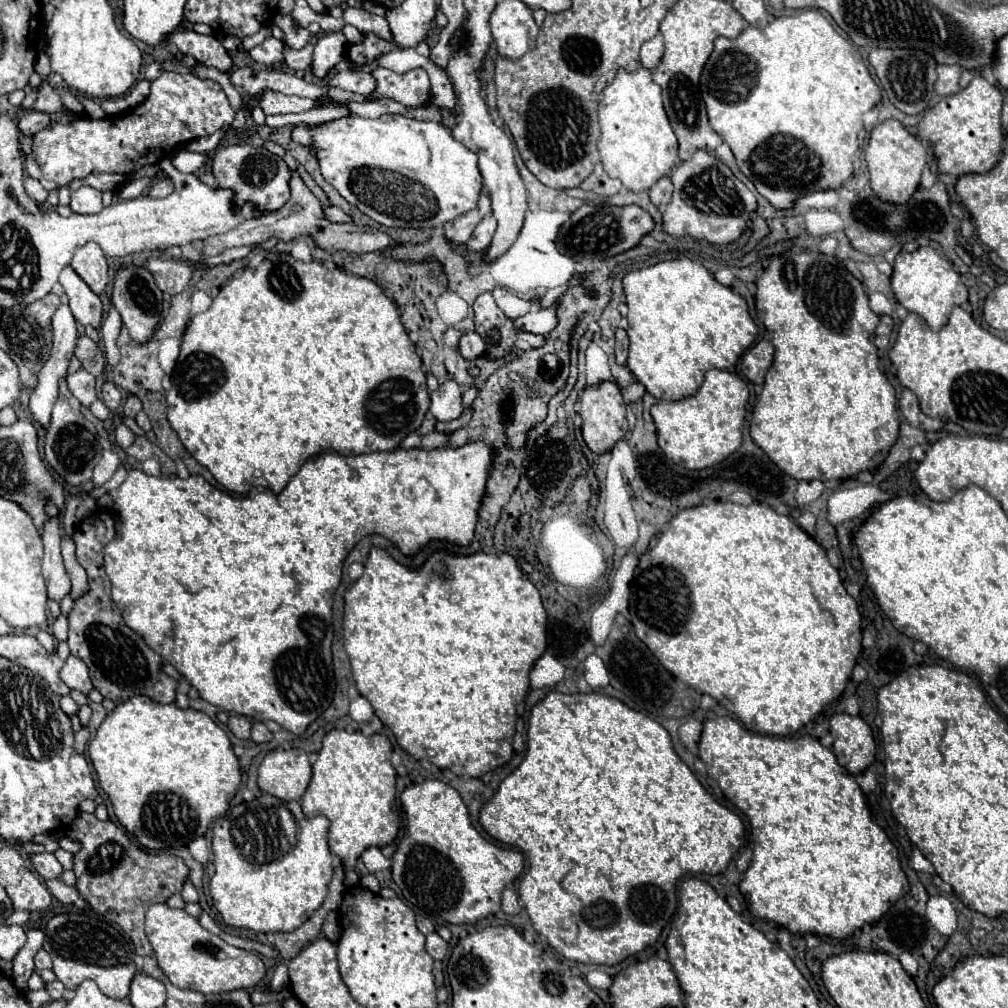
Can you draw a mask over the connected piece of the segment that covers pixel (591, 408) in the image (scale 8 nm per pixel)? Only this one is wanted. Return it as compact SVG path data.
M615 382L587 386L579 398L579 416L583 418L583 440L595 454L607 454L619 440L627 436L627 404Z

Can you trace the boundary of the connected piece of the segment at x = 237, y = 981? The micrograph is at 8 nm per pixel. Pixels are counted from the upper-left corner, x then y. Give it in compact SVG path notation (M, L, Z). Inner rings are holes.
M153 904L145 916L145 932L157 958L157 966L179 988L197 990L201 994L229 992L237 988L251 988L265 976L265 964L255 952L229 946L217 934L205 930L197 918L185 910L169 908L167 904Z

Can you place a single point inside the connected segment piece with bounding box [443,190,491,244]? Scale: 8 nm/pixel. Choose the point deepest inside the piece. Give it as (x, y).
(457, 231)

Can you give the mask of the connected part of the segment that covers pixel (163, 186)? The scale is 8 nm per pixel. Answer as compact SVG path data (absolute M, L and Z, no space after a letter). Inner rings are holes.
M163 178L163 180L157 180L155 186L151 186L147 194L151 198L165 198L165 196L169 196L169 192L173 192L173 184L169 178Z

